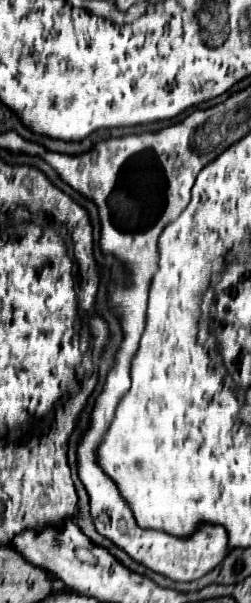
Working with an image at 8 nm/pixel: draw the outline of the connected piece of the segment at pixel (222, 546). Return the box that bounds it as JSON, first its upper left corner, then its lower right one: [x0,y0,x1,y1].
[78,350,228,582]

